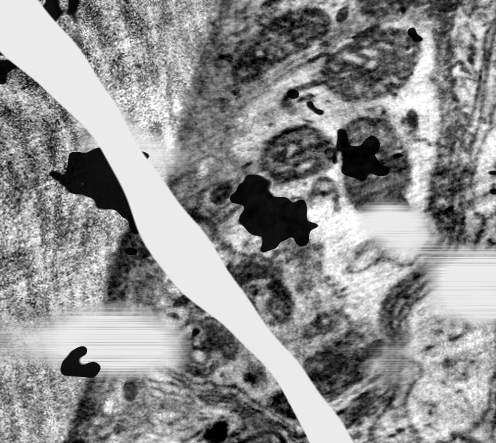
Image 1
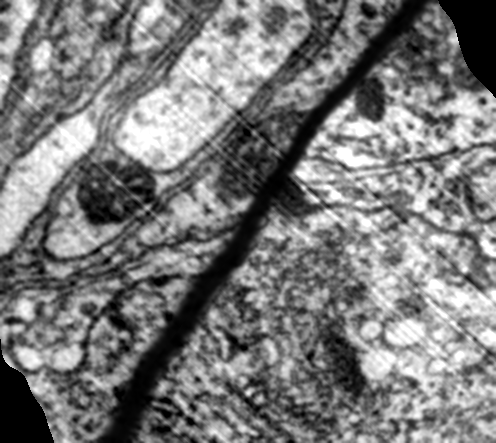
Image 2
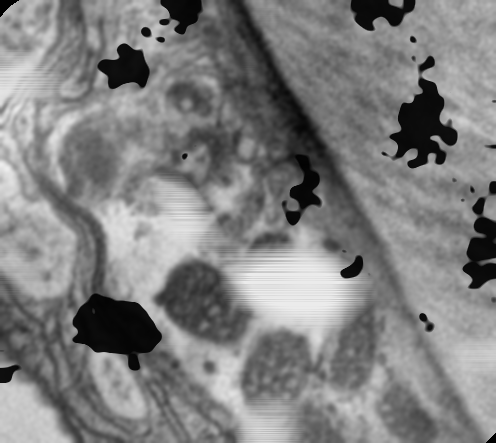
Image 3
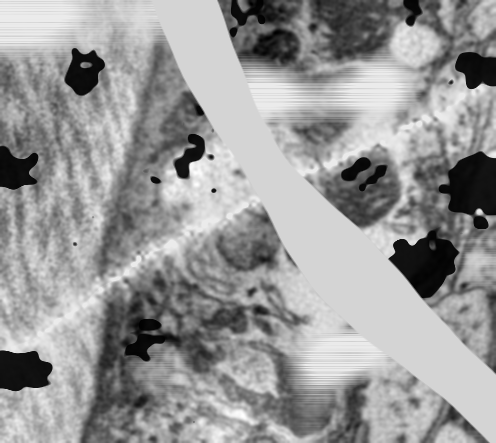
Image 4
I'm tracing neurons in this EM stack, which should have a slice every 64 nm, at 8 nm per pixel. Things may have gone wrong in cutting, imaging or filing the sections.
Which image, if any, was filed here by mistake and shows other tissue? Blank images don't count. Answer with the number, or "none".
2

